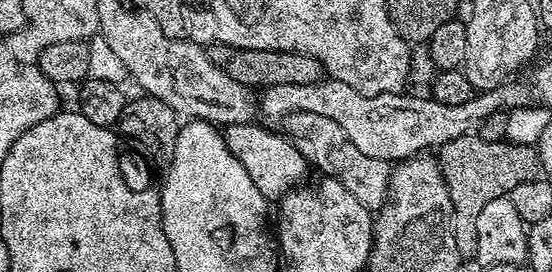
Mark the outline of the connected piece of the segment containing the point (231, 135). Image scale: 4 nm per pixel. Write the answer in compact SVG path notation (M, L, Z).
M255 121L246 123L232 123L224 130L224 137L232 156L244 164L244 172L252 176L252 184L260 188L260 196L268 200L281 199L287 190L293 190L298 182L308 171L308 163L285 133L277 134L274 130L265 130L262 126L256 126Z

